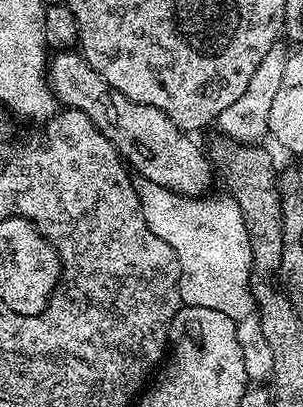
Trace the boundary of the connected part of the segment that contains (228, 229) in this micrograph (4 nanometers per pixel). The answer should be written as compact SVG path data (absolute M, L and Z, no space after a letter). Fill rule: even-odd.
M141 177L134 179L134 188L140 197L140 205L144 213L144 221L148 221L148 229L152 229L156 237L168 241L168 245L172 245L180 261L178 292L182 303L188 307L216 309L216 313L224 313L235 321L251 314L255 310L254 298L250 292L252 245L248 237L248 229L244 225L244 213L240 213L240 205L236 205L234 198L229 193L221 193L222 195L210 193L205 197L181 195Z

